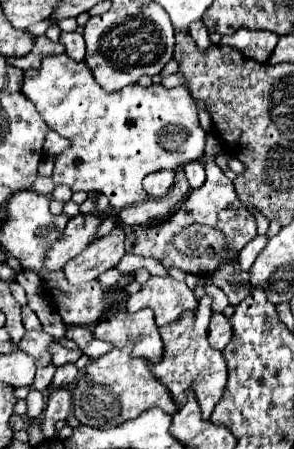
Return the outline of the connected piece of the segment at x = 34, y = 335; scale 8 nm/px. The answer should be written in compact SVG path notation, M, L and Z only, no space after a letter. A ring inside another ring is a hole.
M43 328L39 330L31 330L27 332L21 342L19 342L19 348L23 352L29 352L33 354L41 366L45 364L51 364L51 354L49 354L49 346L55 342L55 338L51 334L47 334Z

